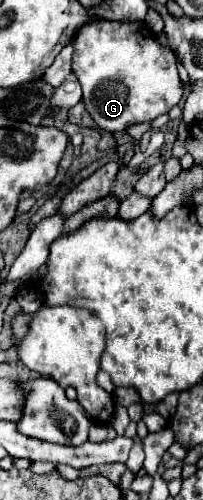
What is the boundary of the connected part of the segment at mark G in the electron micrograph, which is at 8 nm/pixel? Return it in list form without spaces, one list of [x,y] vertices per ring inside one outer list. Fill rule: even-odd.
[[[99,20],[91,26],[83,26],[75,38],[73,72],[83,86],[83,102],[91,112],[95,124],[107,132],[127,130],[133,124],[151,122],[153,118],[167,114],[185,94],[185,84],[181,82],[175,56],[171,48],[161,46],[151,34],[145,22],[113,22]]]

